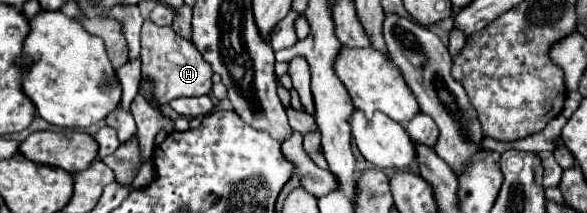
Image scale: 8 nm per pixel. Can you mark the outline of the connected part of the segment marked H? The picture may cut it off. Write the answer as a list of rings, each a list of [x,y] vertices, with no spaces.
[[[145,21],[141,29],[141,73],[155,79],[155,97],[159,103],[169,103],[177,97],[197,97],[211,91],[213,69],[199,55],[191,41],[175,35],[173,27],[159,27],[153,21]]]

